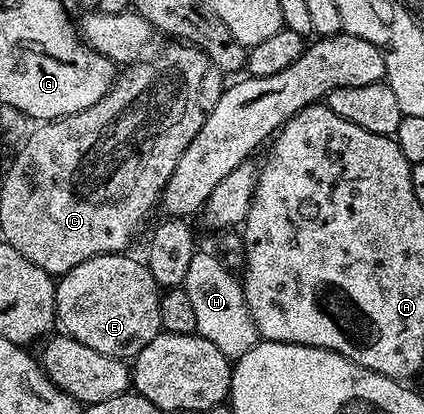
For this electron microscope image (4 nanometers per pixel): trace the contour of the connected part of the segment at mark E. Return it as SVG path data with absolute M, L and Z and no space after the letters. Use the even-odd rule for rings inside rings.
M121 253L90 257L82 261L82 265L74 265L74 269L56 279L56 321L59 330L106 357L125 361L135 359L138 352L146 349L146 345L150 345L150 341L161 334L158 317L161 288L157 287L147 265L130 256L131 254Z

